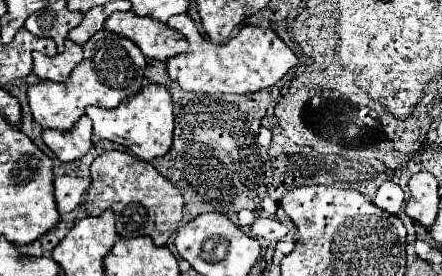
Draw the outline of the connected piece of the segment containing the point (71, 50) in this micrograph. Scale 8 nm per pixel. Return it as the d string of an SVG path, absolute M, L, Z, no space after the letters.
M66 40L66 50L56 56L44 56L40 52L34 52L34 74L40 80L52 80L52 82L64 82L70 72L82 62L82 46L74 44L72 40Z

